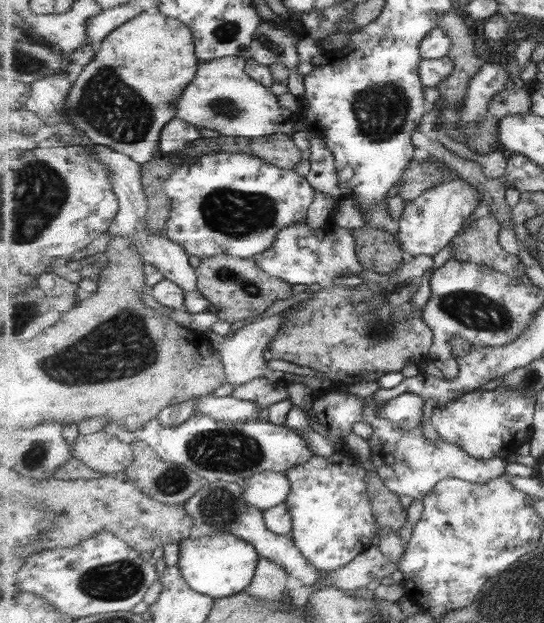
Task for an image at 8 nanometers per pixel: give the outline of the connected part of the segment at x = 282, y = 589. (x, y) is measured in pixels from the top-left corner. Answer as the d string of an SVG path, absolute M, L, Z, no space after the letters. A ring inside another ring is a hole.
M262 556L254 580L247 590L258 600L280 602L288 592L288 572L280 564Z

